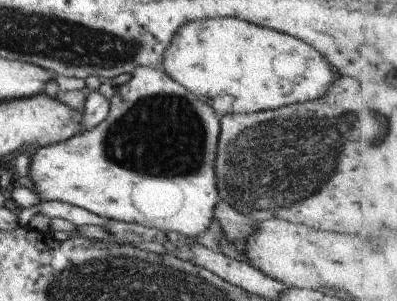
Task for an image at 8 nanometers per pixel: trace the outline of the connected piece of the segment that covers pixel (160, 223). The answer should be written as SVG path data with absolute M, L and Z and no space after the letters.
M136 67L130 73L130 79L120 85L112 87L113 95L109 99L109 111L101 123L93 126L87 131L73 134L66 140L38 147L30 156L27 165L27 177L32 182L31 191L37 196L38 202L42 201L62 201L63 203L73 204L83 208L92 214L107 219L124 221L127 223L136 223L158 230L172 230L184 236L196 238L202 228L208 228L212 208L216 202L216 192L214 192L214 174L213 158L215 157L216 143L219 133L219 116L213 111L207 103L198 100L191 92L188 92L183 86L174 82L160 68Z

